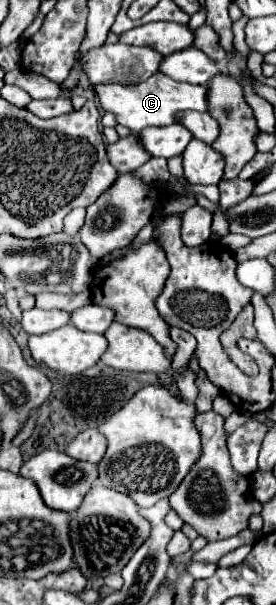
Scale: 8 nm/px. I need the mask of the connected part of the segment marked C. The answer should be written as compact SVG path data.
M161 73L151 75L147 81L139 85L119 85L119 83L107 83L107 85L91 85L93 95L99 99L105 113L113 113L119 125L129 127L131 131L141 131L145 127L163 127L175 123L175 113L185 109L197 109L207 111L207 89L203 85L191 85L191 83L177 83Z

